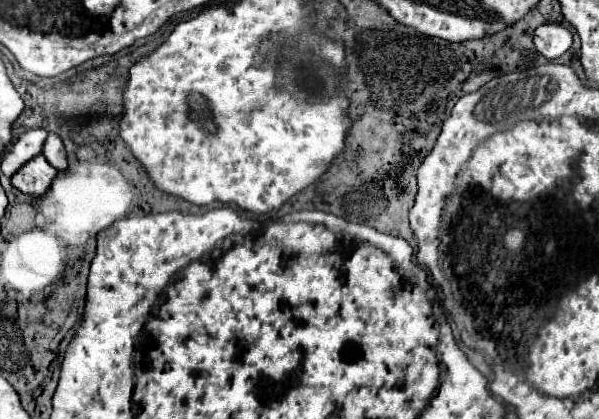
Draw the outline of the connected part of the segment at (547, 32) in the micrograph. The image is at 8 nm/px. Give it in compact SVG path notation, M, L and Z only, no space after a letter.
M559 22L541 24L533 32L533 44L547 60L555 60L563 52L567 52L571 46L571 38L571 32Z

